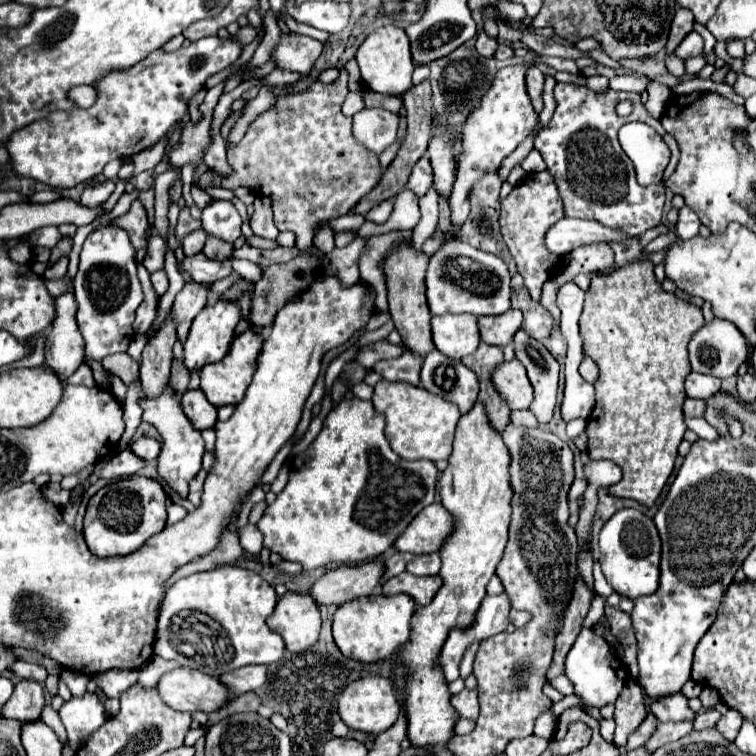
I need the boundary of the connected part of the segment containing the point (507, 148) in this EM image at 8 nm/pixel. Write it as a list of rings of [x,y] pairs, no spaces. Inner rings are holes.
[[[534,61],[506,65],[494,75],[490,89],[480,97],[478,105],[470,111],[462,123],[462,155],[458,157],[458,177],[452,189],[450,209],[452,221],[462,225],[470,213],[470,191],[490,171],[498,171],[504,157],[508,157],[536,127],[538,113],[534,111],[530,97],[526,93],[526,71]]]

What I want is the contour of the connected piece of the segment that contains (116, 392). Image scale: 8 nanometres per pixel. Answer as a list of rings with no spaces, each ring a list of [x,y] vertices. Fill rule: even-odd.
[[[111,373],[110,376],[113,386],[111,391],[114,397],[116,397],[120,403],[123,403],[126,398],[127,387],[125,387],[124,383],[122,383],[121,379],[117,375]]]

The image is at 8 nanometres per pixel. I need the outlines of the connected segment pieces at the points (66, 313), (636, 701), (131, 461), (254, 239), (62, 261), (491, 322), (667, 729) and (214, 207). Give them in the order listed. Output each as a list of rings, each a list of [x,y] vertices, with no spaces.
[[[72,289],[56,299],[56,319],[46,339],[46,361],[44,365],[52,369],[62,383],[82,365],[84,361],[84,341],[76,325],[76,301]]]
[[[628,681],[622,689],[622,695],[616,701],[614,745],[624,747],[628,735],[644,721],[646,713],[648,713],[648,707],[646,707],[642,687],[636,681]]]
[[[122,449],[102,471],[104,479],[116,479],[116,477],[132,477],[140,473],[146,467],[144,459],[138,459],[130,449]]]
[[[257,235],[247,237],[246,243],[253,246],[253,247],[259,248],[259,249],[271,249],[271,248],[278,247],[278,244],[275,240],[272,241],[269,239],[259,237]]]
[[[64,255],[48,271],[44,271],[44,277],[46,279],[58,279],[58,277],[62,277],[66,273],[66,269],[68,269],[68,257]]]
[[[514,309],[502,313],[502,315],[478,319],[478,329],[480,329],[482,341],[488,345],[498,345],[498,347],[506,347],[514,339],[514,335],[520,327],[522,327],[522,313],[514,311]]]
[[[682,721],[682,723],[660,723],[658,729],[654,731],[654,735],[648,739],[648,743],[644,745],[648,753],[654,753],[658,747],[662,747],[664,743],[676,741],[680,737],[684,737],[686,733],[692,731],[692,721]]]
[[[212,201],[202,211],[202,227],[214,237],[220,237],[224,241],[234,243],[240,237],[240,225],[242,217],[232,201]]]

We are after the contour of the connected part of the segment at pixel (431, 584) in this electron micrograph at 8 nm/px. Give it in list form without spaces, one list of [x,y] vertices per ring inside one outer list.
[[[404,571],[402,575],[396,575],[394,579],[388,579],[382,583],[382,593],[384,595],[396,595],[396,593],[406,593],[414,597],[416,605],[428,605],[438,589],[442,587],[440,575],[434,577],[416,577]]]

